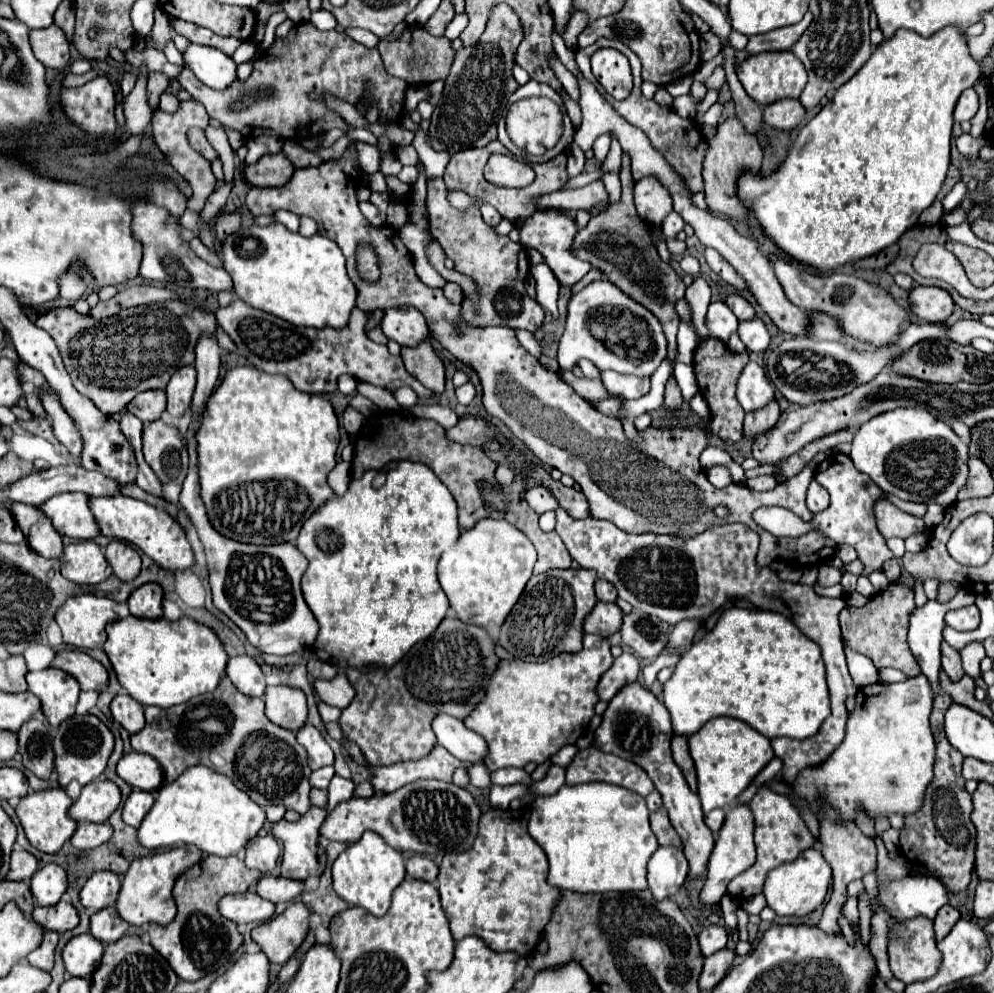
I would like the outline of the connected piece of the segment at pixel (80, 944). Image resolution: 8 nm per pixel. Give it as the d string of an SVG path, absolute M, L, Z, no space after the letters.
M90 933L72 937L62 951L64 967L74 977L90 977L94 969L98 969L102 955L104 955L104 943L92 937Z

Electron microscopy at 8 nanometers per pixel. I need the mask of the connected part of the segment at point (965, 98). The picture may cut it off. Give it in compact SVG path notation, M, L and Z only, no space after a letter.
M966 89L954 109L954 121L962 123L962 121L970 121L978 111L978 95L974 89Z

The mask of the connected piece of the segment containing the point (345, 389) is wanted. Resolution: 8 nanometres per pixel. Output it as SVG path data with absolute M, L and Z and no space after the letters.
M343 374L338 378L338 390L343 394L349 395L356 391L357 380L353 377Z

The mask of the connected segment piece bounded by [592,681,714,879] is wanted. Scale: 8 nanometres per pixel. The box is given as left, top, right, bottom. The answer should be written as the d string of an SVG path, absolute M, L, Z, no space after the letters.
M638 681L624 685L614 699L608 703L608 709L604 711L604 719L600 727L594 731L594 747L618 755L622 759L630 759L632 763L640 765L656 789L662 793L664 807L668 809L670 823L676 829L676 833L682 839L684 855L690 863L688 877L698 879L706 873L706 863L710 859L712 847L714 847L714 835L704 823L704 813L700 807L700 797L692 793L686 785L686 779L682 777L682 771L672 759L670 751L670 739L672 739L672 725L670 725L670 715L668 709L656 699L652 691L648 691L644 685Z

